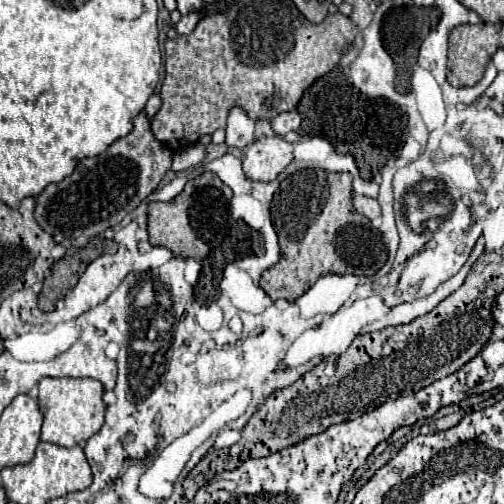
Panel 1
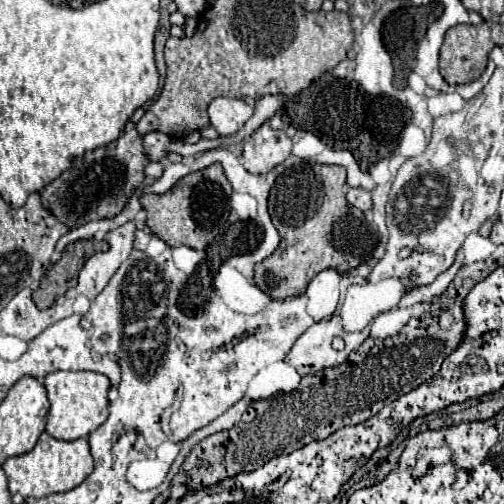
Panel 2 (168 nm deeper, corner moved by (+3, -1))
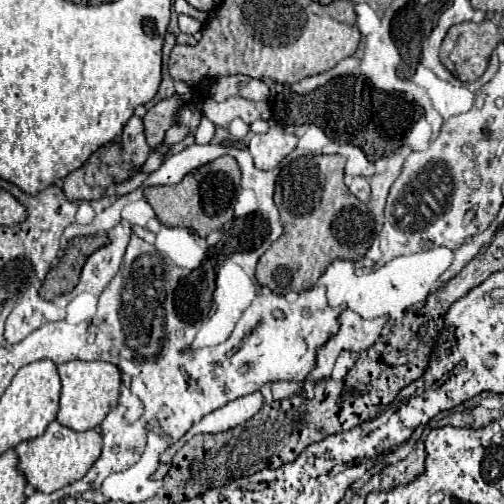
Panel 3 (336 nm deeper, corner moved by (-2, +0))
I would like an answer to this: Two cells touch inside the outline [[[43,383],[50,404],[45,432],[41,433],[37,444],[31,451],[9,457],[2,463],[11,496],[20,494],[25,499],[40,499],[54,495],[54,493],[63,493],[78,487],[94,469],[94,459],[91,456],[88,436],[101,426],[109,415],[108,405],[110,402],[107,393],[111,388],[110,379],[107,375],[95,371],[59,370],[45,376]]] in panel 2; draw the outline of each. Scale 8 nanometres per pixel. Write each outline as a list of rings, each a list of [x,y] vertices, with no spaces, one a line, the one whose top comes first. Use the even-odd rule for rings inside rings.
[[[53,371],[43,380],[50,404],[47,414],[46,431],[55,439],[73,441],[86,437],[106,421],[110,404],[108,391],[111,388],[110,379],[103,373],[95,371]]]
[[[45,430],[31,451],[9,457],[2,463],[2,468],[7,476],[11,496],[20,494],[25,499],[40,499],[78,487],[93,471],[94,459],[91,456],[88,438],[63,441],[55,439]]]

